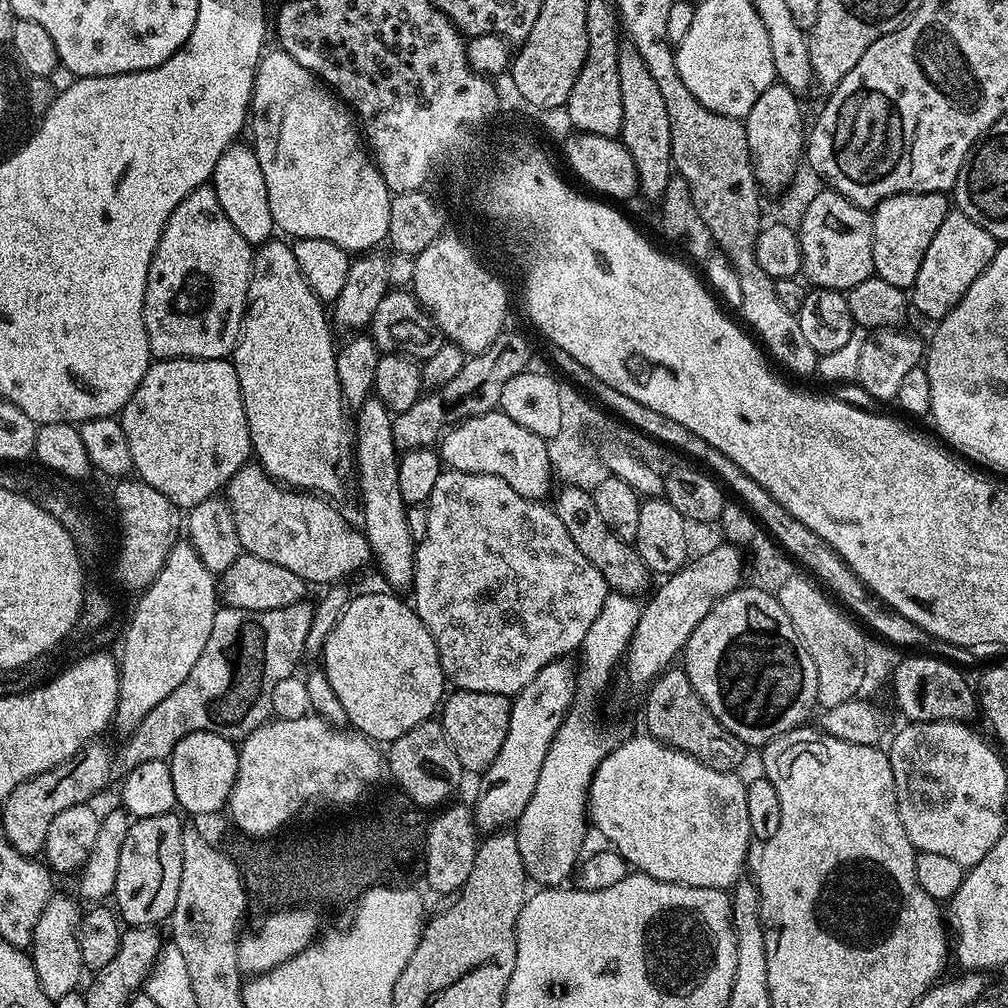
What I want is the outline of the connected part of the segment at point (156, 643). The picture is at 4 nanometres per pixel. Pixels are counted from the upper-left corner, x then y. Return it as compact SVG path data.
M178 542L166 554L166 562L162 570L154 578L150 587L139 593L140 601L132 612L132 621L124 632L124 649L118 652L120 681L118 682L118 702L114 728L123 734L131 734L136 727L162 702L162 698L170 698L182 682L186 682L186 674L190 674L194 662L202 658L202 650L206 650L206 641L210 639L210 630L214 627L214 614L218 607L218 580L202 562L189 542Z

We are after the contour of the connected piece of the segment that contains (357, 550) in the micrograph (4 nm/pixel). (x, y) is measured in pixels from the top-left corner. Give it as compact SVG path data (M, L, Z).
M259 463L243 464L226 485L226 501L233 512L234 522L237 524L238 538L241 549L249 556L266 558L266 562L274 562L298 574L305 585L324 584L331 586L347 581L347 576L355 574L359 568L373 563L370 542L364 537L359 527L351 528L344 521L344 516L335 508L331 499L325 498L311 490L293 490L281 486L268 475Z

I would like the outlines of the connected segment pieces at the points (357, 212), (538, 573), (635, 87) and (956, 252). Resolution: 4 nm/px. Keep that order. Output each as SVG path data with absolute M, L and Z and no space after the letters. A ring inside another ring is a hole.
M283 50L265 51L260 58L260 64L256 67L256 77L252 83L252 102L250 105L250 132L252 128L251 143L258 154L258 162L262 166L262 178L266 178L266 194L270 202L270 214L273 225L280 228L285 237L288 238L326 238L326 242L334 242L334 246L342 246L349 254L364 254L375 244L384 244L388 238L388 227L390 226L390 202L393 193L389 192L386 182L382 178L380 169L376 167L375 159L370 155L365 141L362 139L361 129L358 127L357 117L351 107L341 100L319 76L314 75L306 66L298 66L290 54Z
M441 471L438 482L434 482L434 490L430 490L430 498L426 505L428 521L426 522L426 538L416 546L414 562L414 578L410 589L416 613L422 618L426 630L436 643L440 655L440 665L444 671L445 681L462 692L485 692L486 694L502 694L509 698L521 692L530 682L534 682L534 674L555 660L571 657L583 645L586 633L590 630L594 618L602 611L602 602L606 602L609 594L608 583L594 562L590 562L574 546L570 534L566 534L566 526L558 518L558 514L547 503L530 498L522 498L514 486L506 486L502 478L494 478L490 474L466 474L465 472Z
M629 42L621 43L618 50L618 82L622 89L622 130L619 139L626 146L630 158L634 158L640 179L639 195L649 196L656 202L663 197L674 175L670 114L666 114L666 101L658 91L646 62L642 62L642 54L638 54L636 47Z
M959 210L949 211L942 226L938 226L938 234L934 234L934 242L930 242L930 247L926 249L926 258L922 258L922 266L918 266L918 278L912 283L910 289L911 307L915 311L917 308L922 315L929 316L932 322L943 320L945 314L954 310L954 306L958 306L962 294L966 294L966 290L970 290L974 278L978 278L978 274L982 274L982 270L986 270L986 266L990 266L997 247L998 241L986 230L982 230L982 226L978 226L978 222L966 218L966 214L962 214Z

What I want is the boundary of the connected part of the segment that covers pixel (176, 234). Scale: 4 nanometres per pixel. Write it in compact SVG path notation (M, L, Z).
M205 186L203 188L195 188L189 196L187 196L182 202L178 202L178 206L174 210L174 214L170 214L170 218L166 222L166 226L162 230L160 235L160 241L158 246L152 252L152 261L150 262L150 274L146 278L146 294L144 295L144 321L146 322L146 334L148 335L148 350L153 357L162 360L223 360L231 357L236 351L236 342L240 339L240 329L244 323L246 315L246 305L248 303L248 284L252 280L252 257L254 255L253 245L246 242L246 238L242 238L242 234L238 234L238 230L234 230L234 225L230 223L230 218L226 218L226 213L222 210L222 205L218 202L218 194L214 194L214 190L211 186Z

